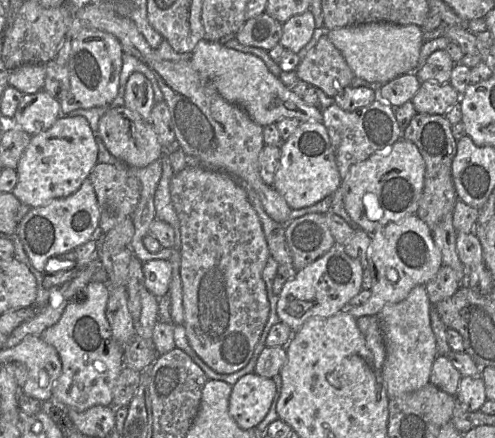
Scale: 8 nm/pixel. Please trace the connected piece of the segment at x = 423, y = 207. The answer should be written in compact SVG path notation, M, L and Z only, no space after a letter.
M417 113L402 131L402 138L417 146L425 162L424 186L416 215L431 231L447 213L453 213L458 200L451 173L452 161L457 152L457 140L451 130L452 125L444 115Z

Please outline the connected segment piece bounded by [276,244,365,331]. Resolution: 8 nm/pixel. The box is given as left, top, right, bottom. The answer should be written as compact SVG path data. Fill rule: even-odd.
M335 244L285 282L276 304L279 320L296 331L311 318L330 317L338 313L362 289L364 266L364 261L349 257L342 246Z

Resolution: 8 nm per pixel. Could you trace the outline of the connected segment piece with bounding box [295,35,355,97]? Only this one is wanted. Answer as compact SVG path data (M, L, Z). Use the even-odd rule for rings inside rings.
M327 35L308 51L296 70L299 80L321 89L330 97L350 86L355 78L340 51L331 43Z

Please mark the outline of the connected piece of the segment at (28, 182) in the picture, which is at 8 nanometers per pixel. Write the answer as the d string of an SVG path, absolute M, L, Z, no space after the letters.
M60 112L60 117L52 127L31 135L31 140L17 165L18 181L12 192L21 204L31 208L43 206L52 199L65 198L76 192L97 162L98 146L87 119L80 115L65 116Z

